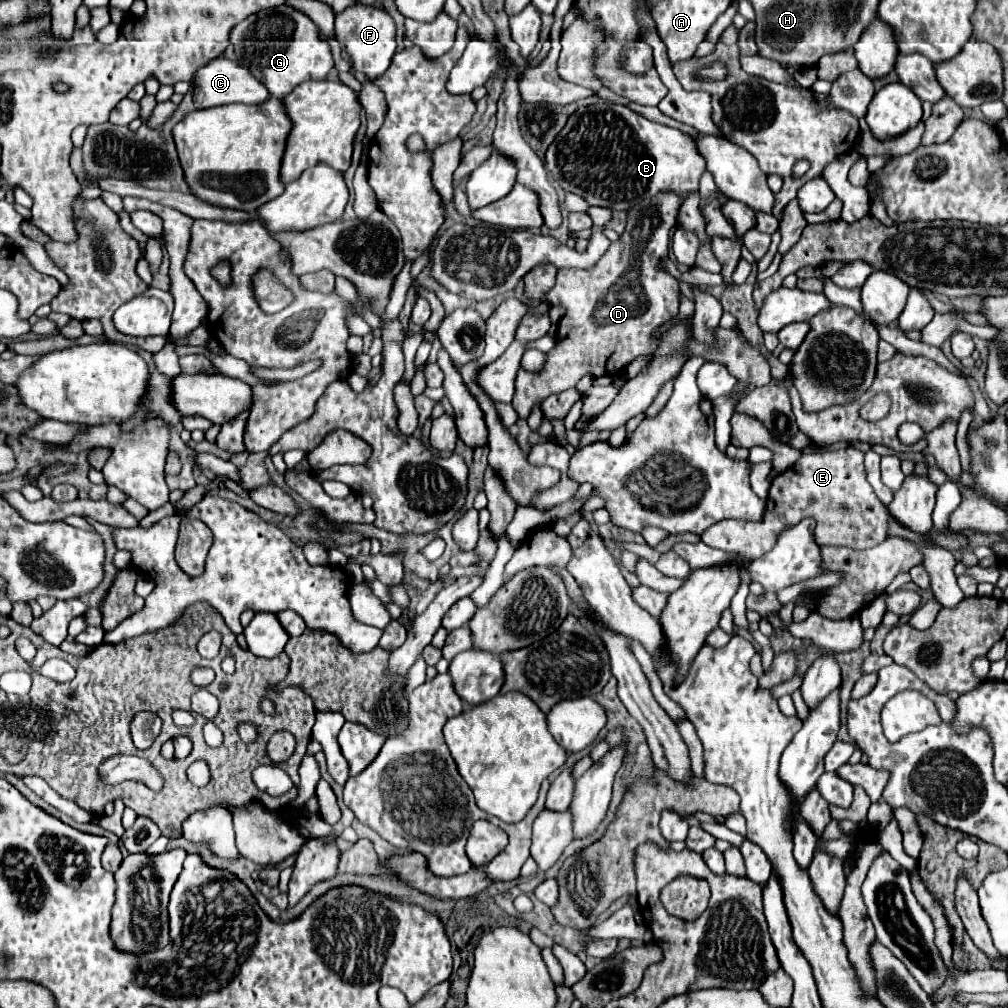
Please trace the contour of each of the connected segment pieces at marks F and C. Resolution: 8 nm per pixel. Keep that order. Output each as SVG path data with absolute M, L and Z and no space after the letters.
M354 4L354 6L348 6L344 12L336 14L334 26L336 26L338 42L342 42L346 46L346 50L354 62L354 70L364 72L370 80L374 80L386 72L386 68L390 66L390 60L396 52L396 26L388 12L384 12L382 8L374 8L374 6Z
M214 58L210 60L206 66L202 66L194 78L194 104L196 108L214 108L214 106L222 106L222 104L234 104L234 102L242 102L242 104L260 104L266 100L268 90L262 82L258 82L250 70L242 68L238 62L228 60L228 58Z

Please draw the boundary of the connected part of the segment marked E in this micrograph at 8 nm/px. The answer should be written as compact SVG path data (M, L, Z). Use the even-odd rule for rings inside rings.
M844 448L844 450L828 450L828 452L820 452L820 454L802 454L802 458L790 466L790 470L780 472L778 476L774 476L772 486L770 486L770 494L766 500L766 514L764 520L756 526L742 526L742 522L738 520L726 520L726 522L718 522L714 526L710 526L710 530L706 530L700 540L706 546L730 552L730 554L740 554L748 560L760 558L762 554L770 552L770 548L776 544L778 536L790 528L796 526L800 520L812 516L818 526L814 532L814 542L818 546L850 546L850 548L872 548L876 544L880 544L886 536L888 536L888 508L878 500L878 496L874 494L872 486L866 480L866 472L864 472L864 452L856 450L856 448Z

